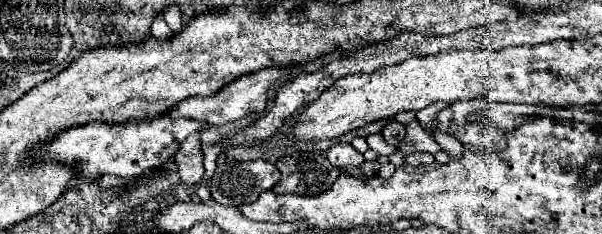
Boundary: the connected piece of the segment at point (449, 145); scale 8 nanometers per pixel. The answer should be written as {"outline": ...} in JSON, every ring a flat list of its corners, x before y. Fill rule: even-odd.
{"outline":[[434,135,434,139,450,155,450,159,454,159,454,161,460,161,462,159,462,157,456,157,456,155,462,153,462,145,452,135]]}

